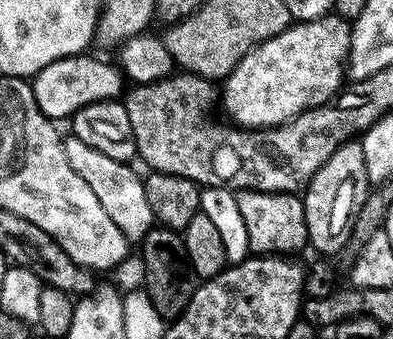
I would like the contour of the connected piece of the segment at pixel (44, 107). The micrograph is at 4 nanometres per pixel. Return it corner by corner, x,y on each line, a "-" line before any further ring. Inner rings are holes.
82,52
52,61
31,80
39,110
54,122
60,122
63,118
70,119
79,108
86,107
87,104
115,100
124,93
125,77
120,69
114,63
111,65
87,55

